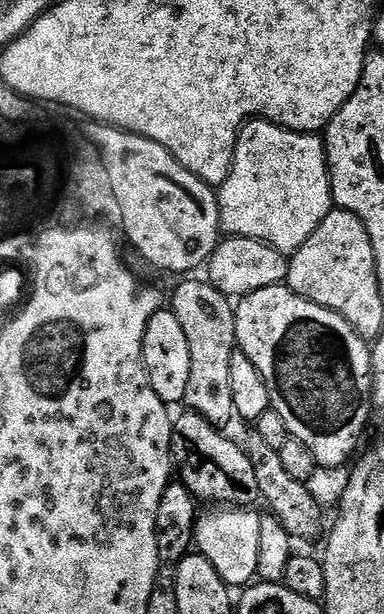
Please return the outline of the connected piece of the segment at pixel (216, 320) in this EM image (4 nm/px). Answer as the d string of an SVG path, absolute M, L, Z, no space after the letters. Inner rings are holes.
M185 277L173 291L173 303L171 310L179 320L179 326L183 328L183 333L187 337L187 346L191 348L191 378L187 381L187 393L185 394L184 406L196 415L203 416L207 421L211 421L216 427L228 428L229 422L235 419L235 400L231 397L231 357L233 352L238 350L237 330L235 321L237 313L231 299L213 287L212 283L204 278Z

